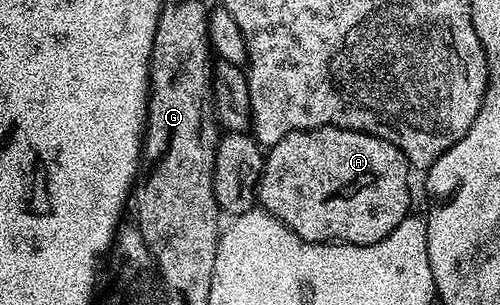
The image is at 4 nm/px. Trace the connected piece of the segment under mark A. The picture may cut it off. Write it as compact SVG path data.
M319 126L313 130L295 130L286 136L282 136L282 140L278 140L278 144L274 144L267 151L264 160L264 171L260 177L258 202L268 213L273 214L275 218L286 223L303 242L327 242L329 244L365 246L390 236L390 232L394 232L394 228L398 228L398 224L402 224L402 220L409 217L410 210L408 210L408 205L412 202L412 194L408 191L408 173L410 173L410 167L407 156L394 144L390 144L373 134L367 134L361 130L342 128L341 126Z

